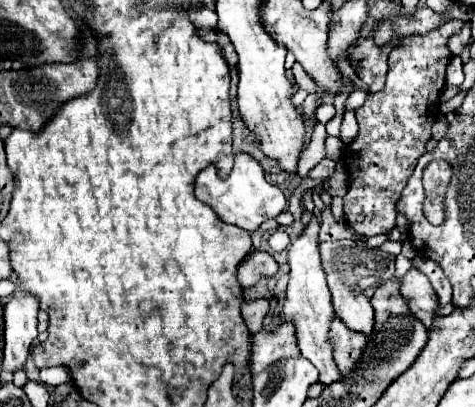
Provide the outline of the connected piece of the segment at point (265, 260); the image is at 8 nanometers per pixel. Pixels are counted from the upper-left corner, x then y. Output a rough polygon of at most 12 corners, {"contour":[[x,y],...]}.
{"contour":[[266,251],[250,253],[238,269],[244,289],[272,277],[278,263]]}

